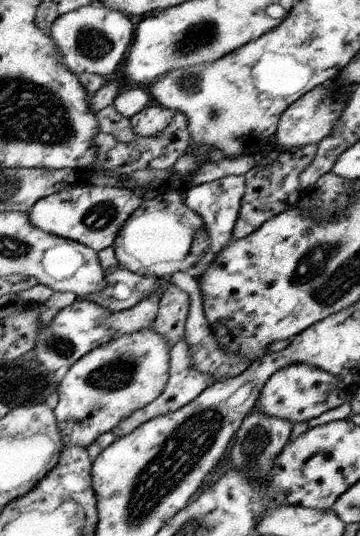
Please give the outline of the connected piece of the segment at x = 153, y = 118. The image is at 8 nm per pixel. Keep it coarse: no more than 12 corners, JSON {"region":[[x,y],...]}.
{"region":[[150,103],[128,120],[137,139],[157,135],[173,110]]}

